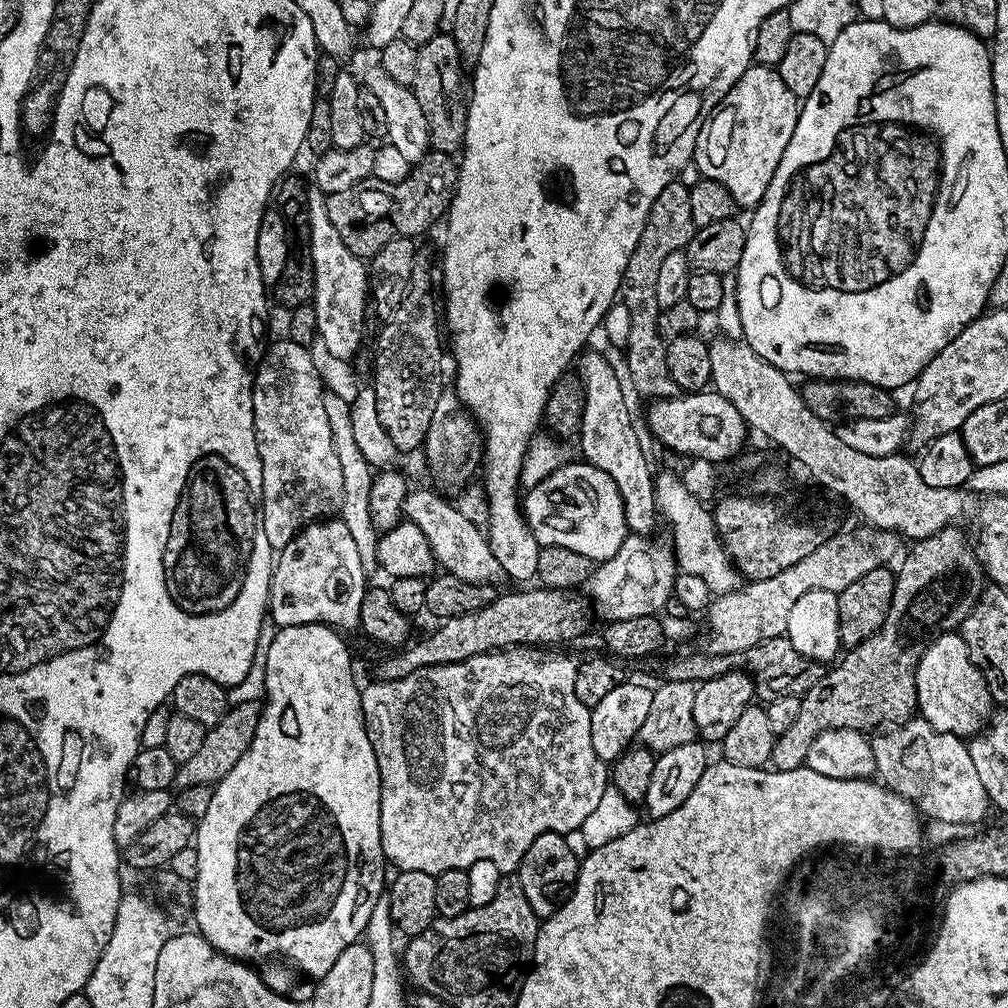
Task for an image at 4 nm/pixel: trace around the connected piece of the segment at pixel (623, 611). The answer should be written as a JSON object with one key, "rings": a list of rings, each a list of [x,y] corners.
{"rings":[[[629,534],[627,538],[622,542],[622,546],[618,550],[618,554],[614,554],[611,556],[609,560],[601,560],[599,563],[595,565],[592,569],[592,577],[588,579],[586,585],[586,596],[589,601],[594,605],[595,611],[596,608],[601,612],[602,615],[605,616],[605,621],[614,621],[618,619],[626,619],[626,618],[637,618],[643,615],[652,615],[655,616],[657,614],[663,613],[664,607],[666,606],[666,600],[674,595],[676,591],[676,577],[678,575],[678,565],[676,562],[676,553],[671,545],[671,543],[665,542],[664,544],[660,540],[652,540],[656,538],[649,538],[648,536],[638,536],[635,534]]]}

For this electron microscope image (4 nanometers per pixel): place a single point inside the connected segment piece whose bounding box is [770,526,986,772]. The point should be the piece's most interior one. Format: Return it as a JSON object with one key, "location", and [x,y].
{"location":[940,580]}

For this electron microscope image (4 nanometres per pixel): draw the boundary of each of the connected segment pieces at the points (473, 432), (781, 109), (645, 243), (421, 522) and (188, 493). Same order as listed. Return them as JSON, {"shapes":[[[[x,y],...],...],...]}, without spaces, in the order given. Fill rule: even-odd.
{"shapes":[[[[448,386],[442,394],[438,394],[438,402],[434,405],[434,414],[430,417],[430,430],[426,430],[422,455],[428,459],[428,468],[436,475],[442,487],[451,484],[464,484],[472,475],[477,475],[484,455],[484,433],[480,431],[476,417],[468,411],[460,401],[455,387]]],[[[753,63],[698,134],[694,159],[701,177],[726,186],[741,209],[755,209],[774,178],[774,170],[778,170],[778,162],[782,162],[782,154],[786,154],[786,146],[790,146],[800,109],[798,97],[786,90],[786,82],[775,67]]],[[[677,182],[668,184],[666,190],[662,190],[662,194],[654,198],[650,214],[644,223],[642,238],[638,238],[638,246],[634,246],[630,262],[626,262],[618,300],[626,306],[630,314],[630,336],[626,355],[630,366],[630,379],[634,382],[634,390],[638,390],[641,398],[666,400],[678,392],[674,378],[670,378],[670,366],[666,366],[668,346],[658,330],[661,309],[658,306],[658,270],[662,261],[670,254],[687,249],[693,231],[688,188]]],[[[430,490],[409,491],[404,503],[407,521],[418,526],[430,542],[437,565],[447,574],[471,584],[501,585],[507,579],[502,564],[494,558],[487,535],[462,511],[452,506],[446,499]]],[[[199,456],[168,521],[166,550],[162,553],[166,590],[183,612],[205,616],[222,611],[238,598],[257,530],[258,504],[246,477],[226,458]]]]}

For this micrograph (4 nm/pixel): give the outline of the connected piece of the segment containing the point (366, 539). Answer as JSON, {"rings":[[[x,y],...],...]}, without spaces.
{"rings":[[[330,390],[324,392],[323,402],[325,403],[326,418],[329,419],[334,450],[337,451],[337,457],[341,463],[343,506],[340,511],[340,518],[344,521],[347,529],[350,530],[350,534],[353,535],[354,542],[362,549],[360,557],[362,558],[363,572],[365,577],[370,578],[373,573],[376,574],[379,571],[376,554],[380,545],[378,529],[374,527],[373,520],[369,518],[370,486],[372,485],[374,470],[362,458],[362,450],[355,445],[354,429],[351,427],[351,404]]]}

